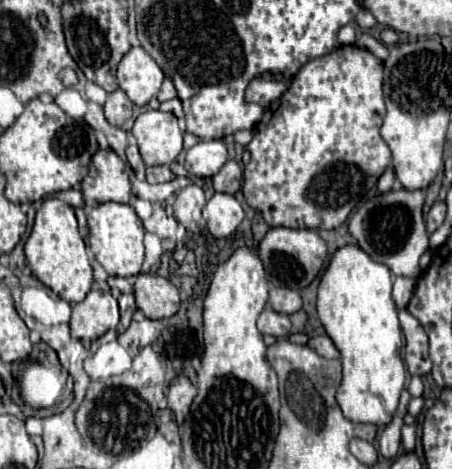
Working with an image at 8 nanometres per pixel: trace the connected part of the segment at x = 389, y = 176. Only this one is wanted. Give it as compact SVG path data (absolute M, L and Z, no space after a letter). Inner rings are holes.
M388 167L386 171L384 171L384 175L378 179L378 191L380 193L384 193L384 191L390 191L392 187L394 187L394 169L392 167Z

